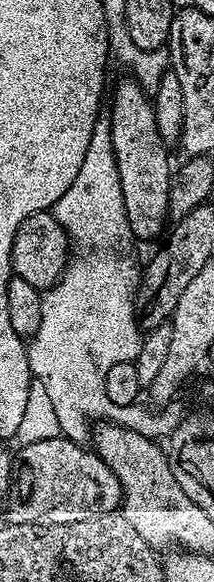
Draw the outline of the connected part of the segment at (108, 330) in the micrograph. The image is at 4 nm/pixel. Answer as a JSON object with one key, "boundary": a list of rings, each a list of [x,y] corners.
{"boundary":[[[100,117],[96,121],[92,129],[92,141],[88,141],[88,153],[84,153],[84,165],[80,165],[80,173],[76,173],[76,181],[68,185],[64,197],[54,203],[52,214],[65,229],[73,250],[75,247],[82,251],[82,287],[55,285],[45,288],[40,309],[40,329],[36,329],[29,340],[26,356],[31,376],[38,379],[49,394],[61,434],[73,443],[85,444],[92,431],[90,419],[94,419],[119,423],[155,441],[161,440],[161,435],[162,438],[169,436],[172,422],[168,416],[145,411],[142,405],[112,405],[112,401],[108,401],[108,393],[104,393],[104,377],[108,377],[108,369],[112,369],[112,365],[133,363],[136,353],[140,353],[143,336],[136,314],[140,267],[134,264],[133,257],[129,255],[132,236],[128,217],[124,213],[124,193],[120,189],[120,173],[112,149],[109,118]]]}

